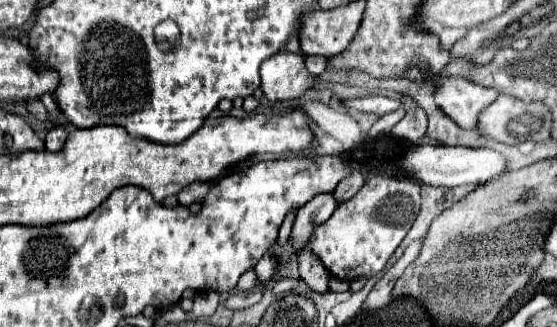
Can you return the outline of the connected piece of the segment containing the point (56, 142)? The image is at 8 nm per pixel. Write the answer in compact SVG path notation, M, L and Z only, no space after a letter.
M53 126L53 128L49 130L47 138L45 138L45 148L51 150L51 152L61 150L63 144L65 144L65 140L67 140L67 134L65 134L63 126Z

